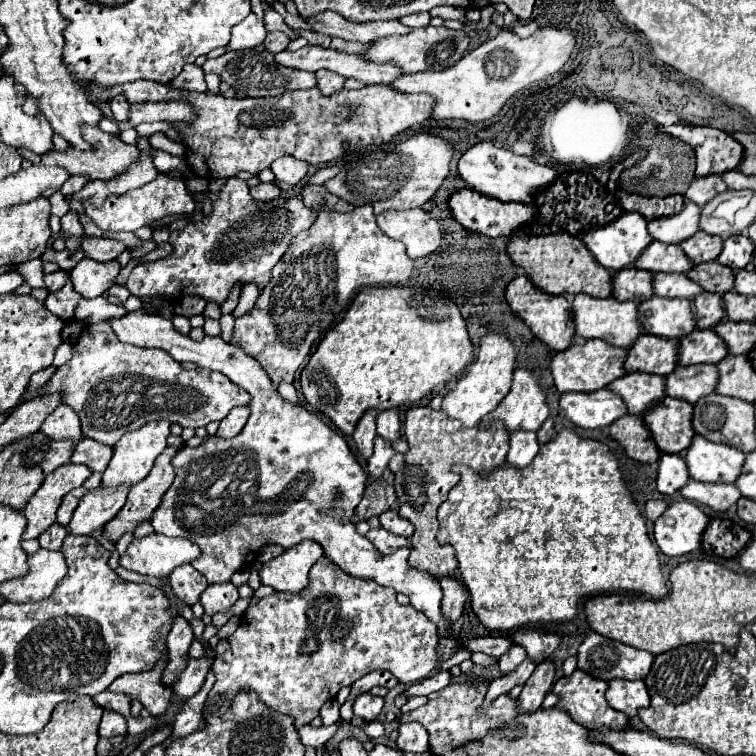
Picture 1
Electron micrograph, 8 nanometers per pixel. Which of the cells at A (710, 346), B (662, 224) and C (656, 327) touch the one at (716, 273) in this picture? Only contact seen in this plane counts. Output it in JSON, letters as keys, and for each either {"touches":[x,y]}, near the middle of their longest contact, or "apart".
{"A":"apart","B":"apart","C":"apart"}

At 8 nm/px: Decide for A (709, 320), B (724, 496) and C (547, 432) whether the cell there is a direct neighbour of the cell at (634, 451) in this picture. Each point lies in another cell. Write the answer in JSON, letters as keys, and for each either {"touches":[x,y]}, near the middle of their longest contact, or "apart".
{"A":"apart","B":"apart","C":"apart"}

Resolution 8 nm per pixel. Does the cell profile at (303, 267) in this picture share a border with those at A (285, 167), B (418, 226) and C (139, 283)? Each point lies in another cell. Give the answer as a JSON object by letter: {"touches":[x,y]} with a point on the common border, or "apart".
{"A":"apart","B":{"touches":[393,239]},"C":{"touches":[285,251]}}

